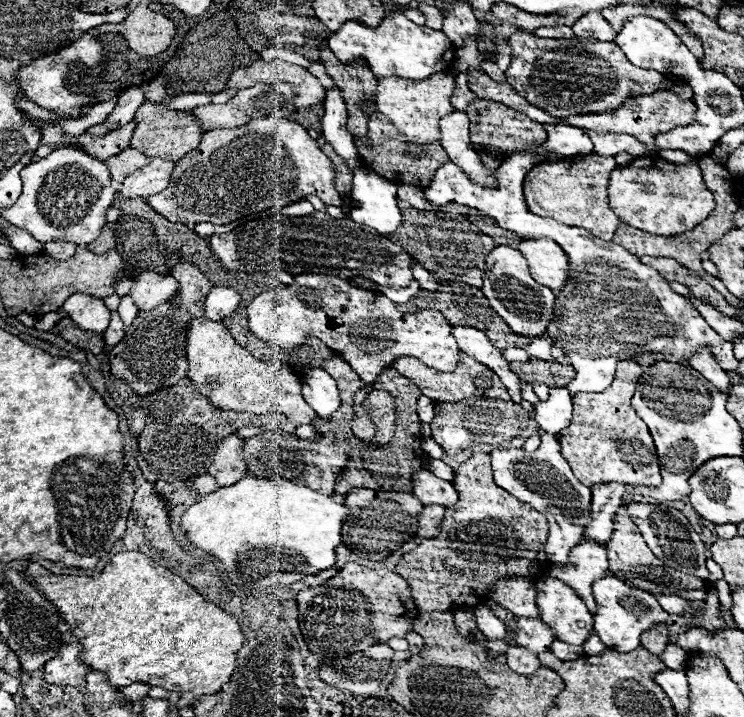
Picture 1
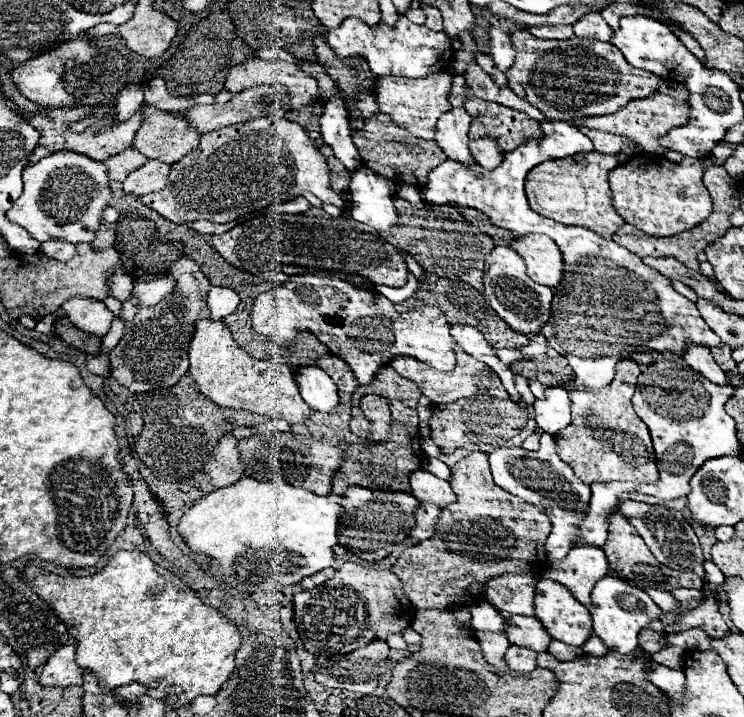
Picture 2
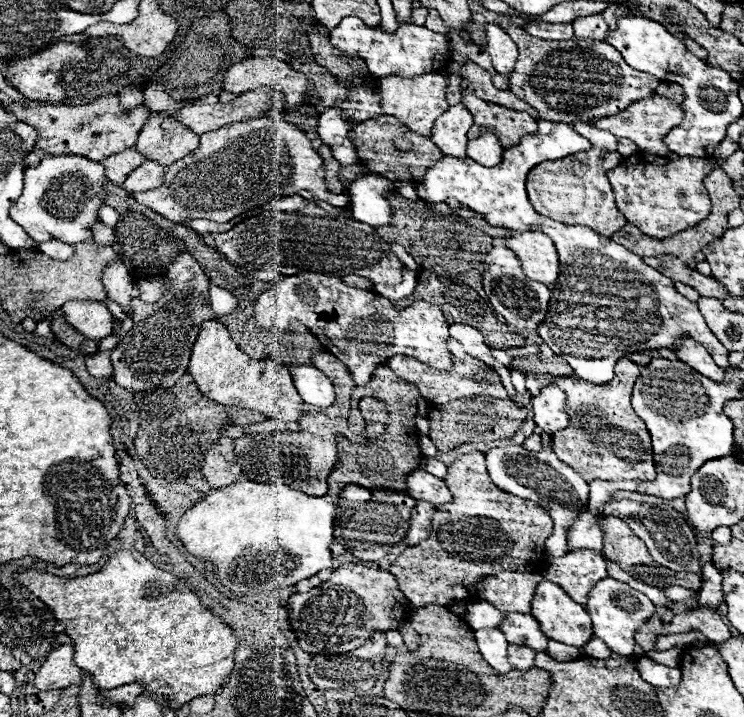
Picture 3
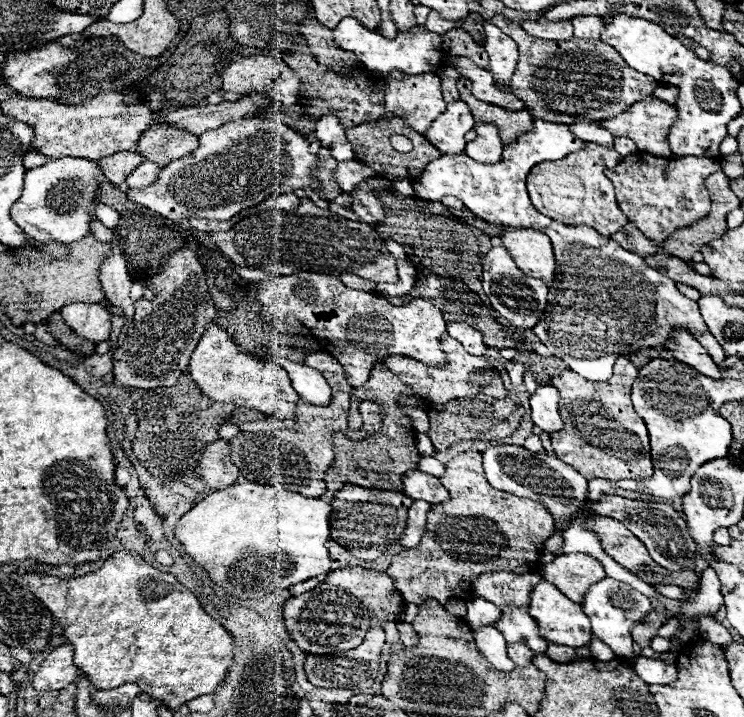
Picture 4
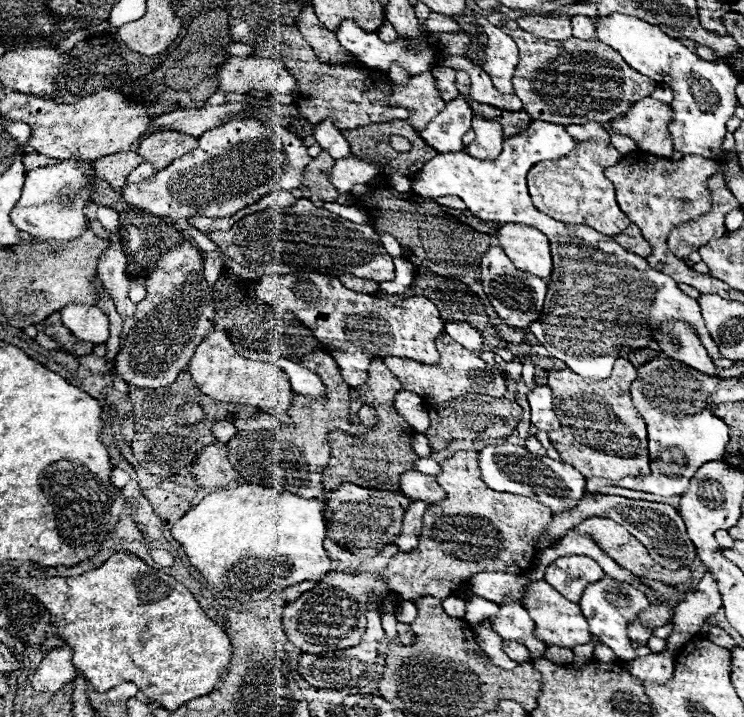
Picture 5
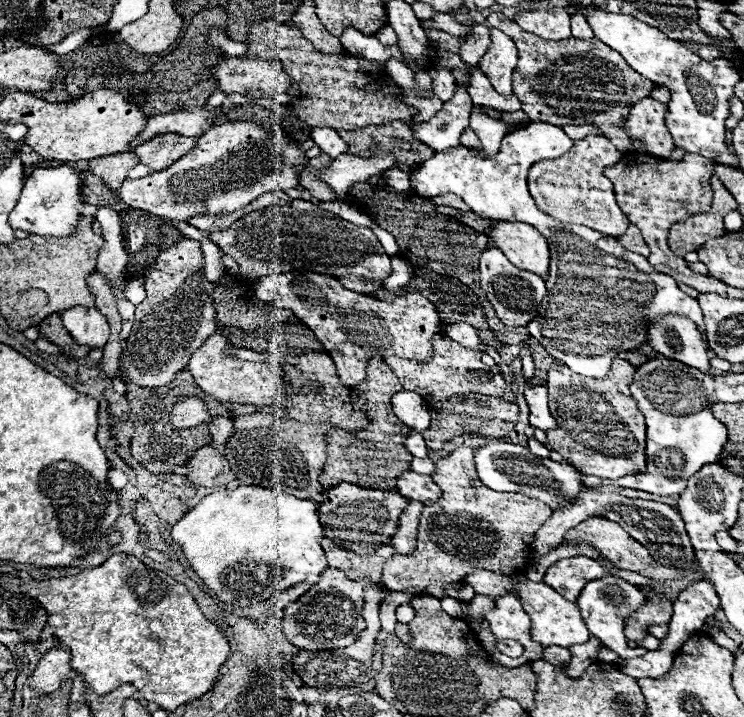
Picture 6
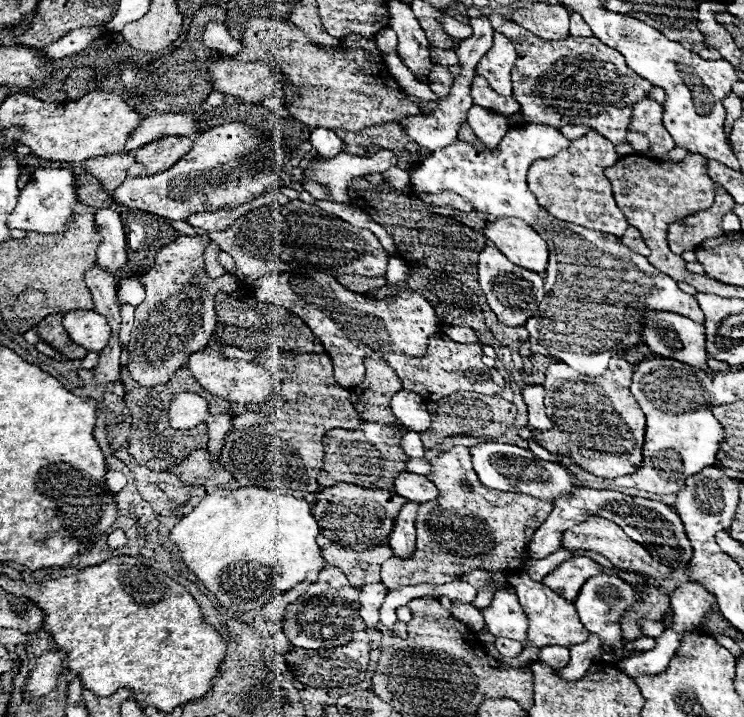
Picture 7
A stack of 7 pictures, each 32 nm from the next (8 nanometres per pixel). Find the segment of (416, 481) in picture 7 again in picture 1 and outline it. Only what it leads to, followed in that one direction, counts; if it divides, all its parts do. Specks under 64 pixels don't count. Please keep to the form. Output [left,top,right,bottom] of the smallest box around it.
[412,470,458,506]

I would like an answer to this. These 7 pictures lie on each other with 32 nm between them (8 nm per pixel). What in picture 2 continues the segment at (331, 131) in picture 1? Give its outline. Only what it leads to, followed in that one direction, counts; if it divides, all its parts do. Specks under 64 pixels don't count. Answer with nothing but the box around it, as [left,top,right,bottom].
[320,96,362,168]

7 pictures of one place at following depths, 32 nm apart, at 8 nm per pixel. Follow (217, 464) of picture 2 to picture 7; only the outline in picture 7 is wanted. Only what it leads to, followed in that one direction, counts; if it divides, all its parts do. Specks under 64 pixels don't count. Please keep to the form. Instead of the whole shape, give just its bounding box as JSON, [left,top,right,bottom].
[174,450,232,486]

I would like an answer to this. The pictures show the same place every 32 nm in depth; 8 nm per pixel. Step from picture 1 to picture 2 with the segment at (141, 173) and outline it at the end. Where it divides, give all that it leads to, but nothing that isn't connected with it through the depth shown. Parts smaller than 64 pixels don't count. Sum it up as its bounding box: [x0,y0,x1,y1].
[124,160,170,194]

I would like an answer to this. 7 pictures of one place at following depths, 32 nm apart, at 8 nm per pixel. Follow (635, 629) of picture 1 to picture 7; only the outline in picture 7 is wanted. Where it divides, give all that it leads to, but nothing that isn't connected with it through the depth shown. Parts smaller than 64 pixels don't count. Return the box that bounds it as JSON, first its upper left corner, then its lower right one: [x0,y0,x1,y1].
[574,574,639,644]

